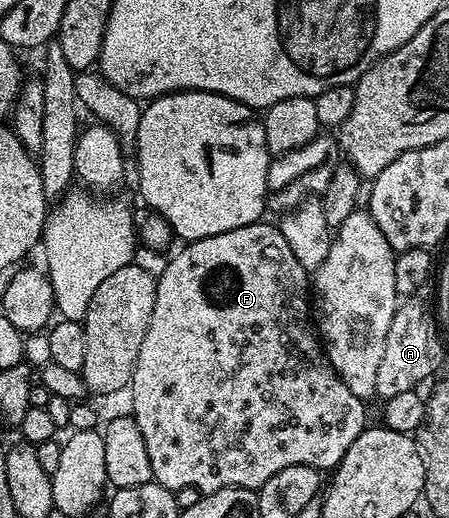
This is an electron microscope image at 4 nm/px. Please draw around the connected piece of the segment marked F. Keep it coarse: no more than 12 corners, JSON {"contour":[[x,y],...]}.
{"contour":[[274,222],[158,272],[152,480],[327,473],[368,426]]}

